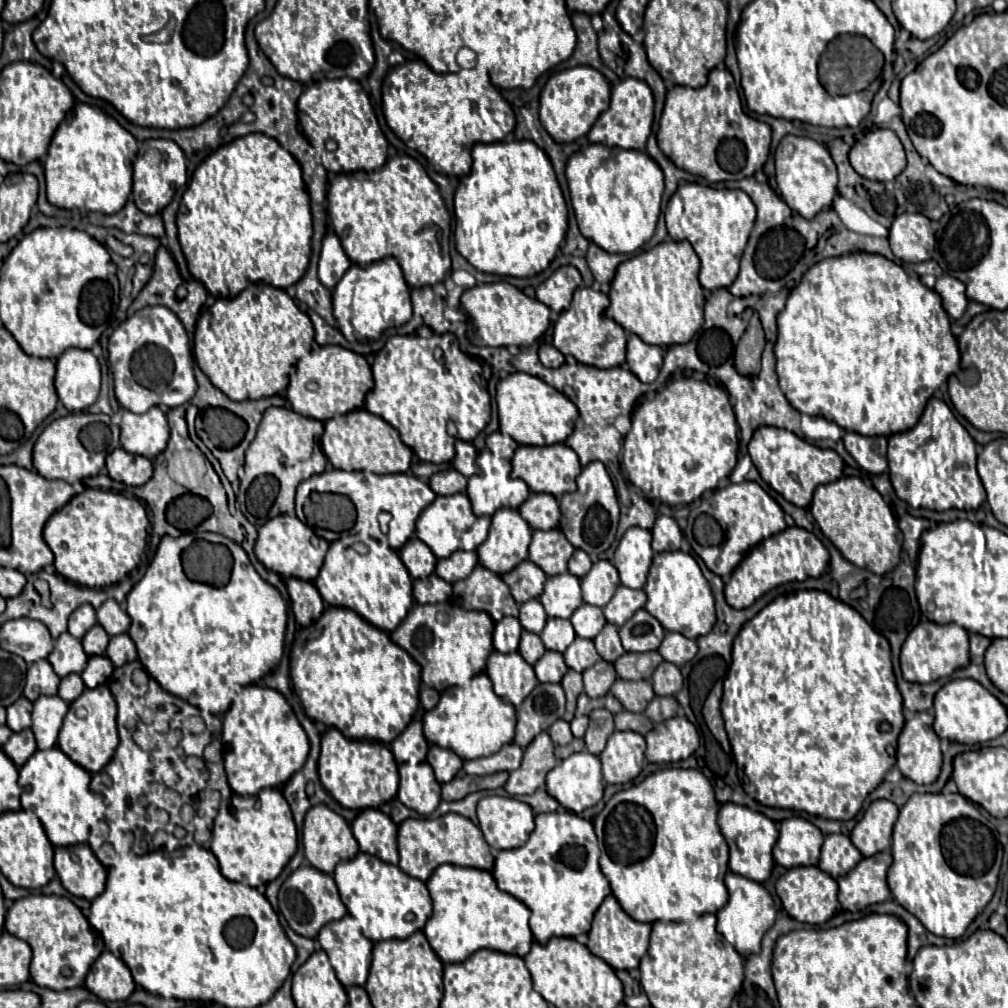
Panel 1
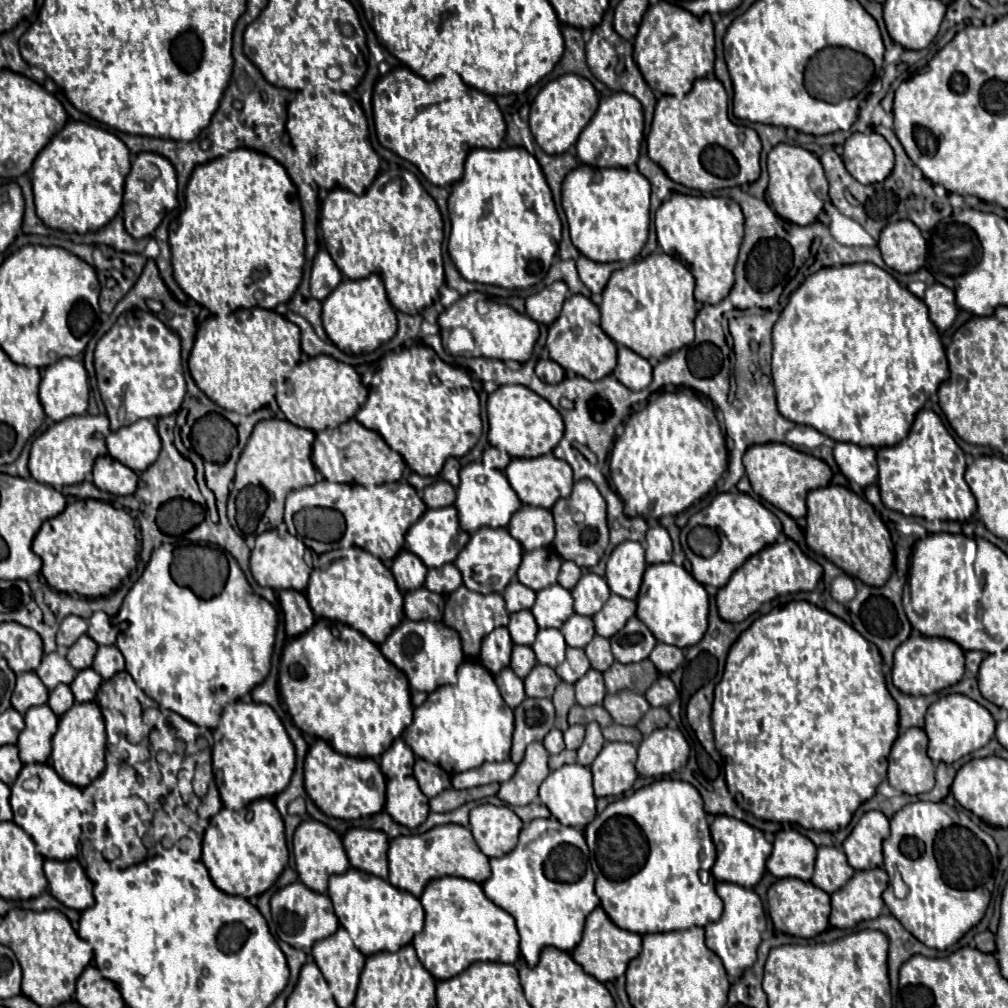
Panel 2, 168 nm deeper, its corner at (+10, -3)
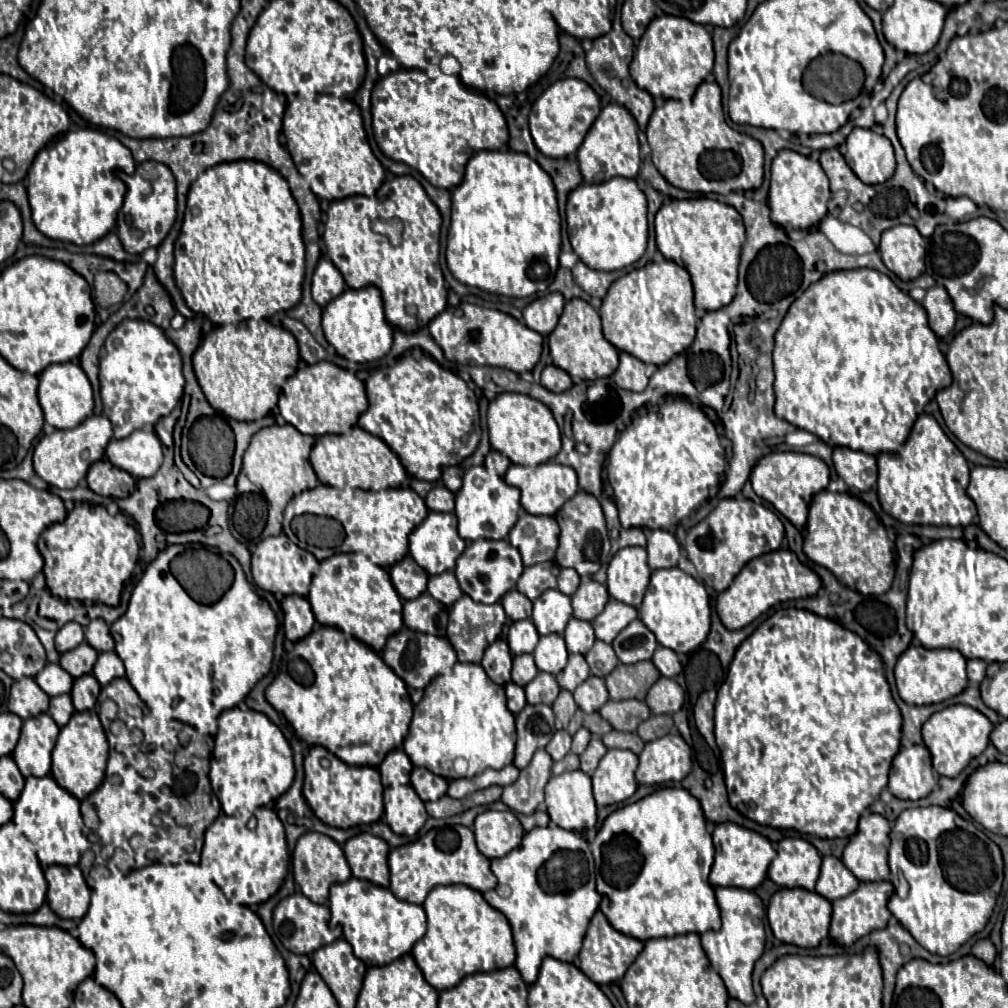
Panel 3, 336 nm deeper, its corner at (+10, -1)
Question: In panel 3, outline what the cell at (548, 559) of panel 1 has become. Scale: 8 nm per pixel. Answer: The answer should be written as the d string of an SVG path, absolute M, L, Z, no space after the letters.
M546 561L544 565L532 565L526 567L522 577L518 579L516 589L524 593L530 601L540 597L548 589L556 589L556 577L560 573L560 567L554 561Z

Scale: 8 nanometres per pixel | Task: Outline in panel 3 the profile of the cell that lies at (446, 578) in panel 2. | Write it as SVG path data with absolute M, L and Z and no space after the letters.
M440 573L440 577L428 579L428 593L442 605L454 605L464 593L458 587L454 573Z

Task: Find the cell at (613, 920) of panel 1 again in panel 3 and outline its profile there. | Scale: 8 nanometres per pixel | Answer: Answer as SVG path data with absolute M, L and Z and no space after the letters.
M596 911L596 915L592 917L590 921L590 927L586 931L586 937L584 937L584 943L582 943L582 951L578 955L578 967L580 971L592 979L594 983L598 985L604 985L604 983L612 983L616 979L622 979L626 969L634 963L634 959L638 957L638 953L642 951L642 943L638 939L632 939L620 931L616 931L608 921L606 917L602 915L602 911Z

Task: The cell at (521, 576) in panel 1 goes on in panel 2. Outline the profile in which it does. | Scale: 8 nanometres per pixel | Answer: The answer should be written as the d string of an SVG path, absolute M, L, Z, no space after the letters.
M512 579L506 589L502 591L504 595L504 601L506 601L506 607L510 613L516 613L516 611L522 611L522 609L530 609L534 605L534 599L536 599L536 593L522 585L518 579Z

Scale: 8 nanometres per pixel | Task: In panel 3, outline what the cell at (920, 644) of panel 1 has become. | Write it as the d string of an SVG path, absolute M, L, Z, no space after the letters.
M910 645L896 663L894 669L896 687L908 705L932 705L942 703L950 697L962 693L968 685L966 677L966 659L956 649L924 649L922 645Z

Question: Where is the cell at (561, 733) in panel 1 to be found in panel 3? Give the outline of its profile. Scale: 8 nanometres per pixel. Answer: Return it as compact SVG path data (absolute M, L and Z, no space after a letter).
M556 731L552 741L546 745L546 751L550 753L550 757L554 761L560 761L560 759L564 759L568 755L570 743L572 743L572 737L566 731Z

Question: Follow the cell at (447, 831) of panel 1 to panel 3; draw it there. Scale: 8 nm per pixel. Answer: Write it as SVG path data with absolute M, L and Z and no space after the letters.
M456 825L452 829L452 849L442 849L438 847L438 831L432 829L414 843L396 847L390 851L388 857L388 866L390 872L389 889L402 901L422 905L428 891L438 887L438 885L466 885L472 887L480 893L490 891L496 887L496 877L490 871L490 859L486 859L474 841L474 833L470 827Z

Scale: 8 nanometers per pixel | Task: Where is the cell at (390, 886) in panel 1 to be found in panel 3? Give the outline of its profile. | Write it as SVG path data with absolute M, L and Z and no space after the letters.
M356 877L330 887L328 907L332 913L332 925L342 927L354 955L368 967L388 965L394 959L410 953L414 943L426 933L426 913L420 905L402 901L394 897L390 889L372 885L370 881L360 881Z

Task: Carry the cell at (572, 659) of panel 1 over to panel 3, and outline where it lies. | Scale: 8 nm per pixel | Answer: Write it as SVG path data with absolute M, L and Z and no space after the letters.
M570 655L568 665L556 675L556 679L562 689L574 691L582 681L586 681L588 675L590 675L590 669L588 669L586 659L582 655Z

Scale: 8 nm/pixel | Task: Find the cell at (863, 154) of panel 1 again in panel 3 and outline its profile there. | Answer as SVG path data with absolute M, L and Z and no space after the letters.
M854 127L846 139L846 163L866 185L878 185L894 175L892 143L872 129Z

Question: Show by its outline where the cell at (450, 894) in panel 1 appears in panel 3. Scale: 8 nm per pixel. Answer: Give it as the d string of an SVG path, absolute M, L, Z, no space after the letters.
M466 885L434 887L422 907L428 917L428 931L414 945L412 955L424 973L424 979L436 991L456 987L466 975L514 965L516 951L508 919L500 911L492 909L478 891Z

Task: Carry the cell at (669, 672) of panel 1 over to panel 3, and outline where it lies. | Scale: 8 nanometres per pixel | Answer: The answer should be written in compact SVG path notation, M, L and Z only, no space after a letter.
M660 677L650 687L648 697L646 697L646 703L648 703L650 711L656 713L656 715L662 715L662 713L674 715L684 705L684 691L682 691L682 687L674 679Z

